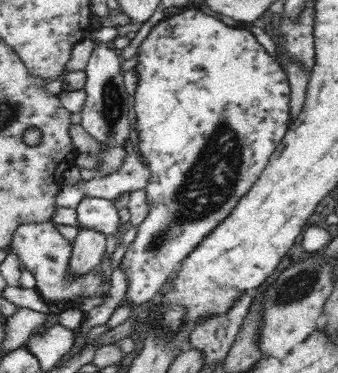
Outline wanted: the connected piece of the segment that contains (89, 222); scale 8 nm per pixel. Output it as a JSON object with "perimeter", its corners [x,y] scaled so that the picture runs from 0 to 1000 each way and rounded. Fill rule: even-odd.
{"perimeter":[[[251,528],[222,558],[228,622],[240,614],[263,614],[293,619],[311,633],[346,622],[346,614],[355,611],[352,579],[334,539],[311,531]]]}

